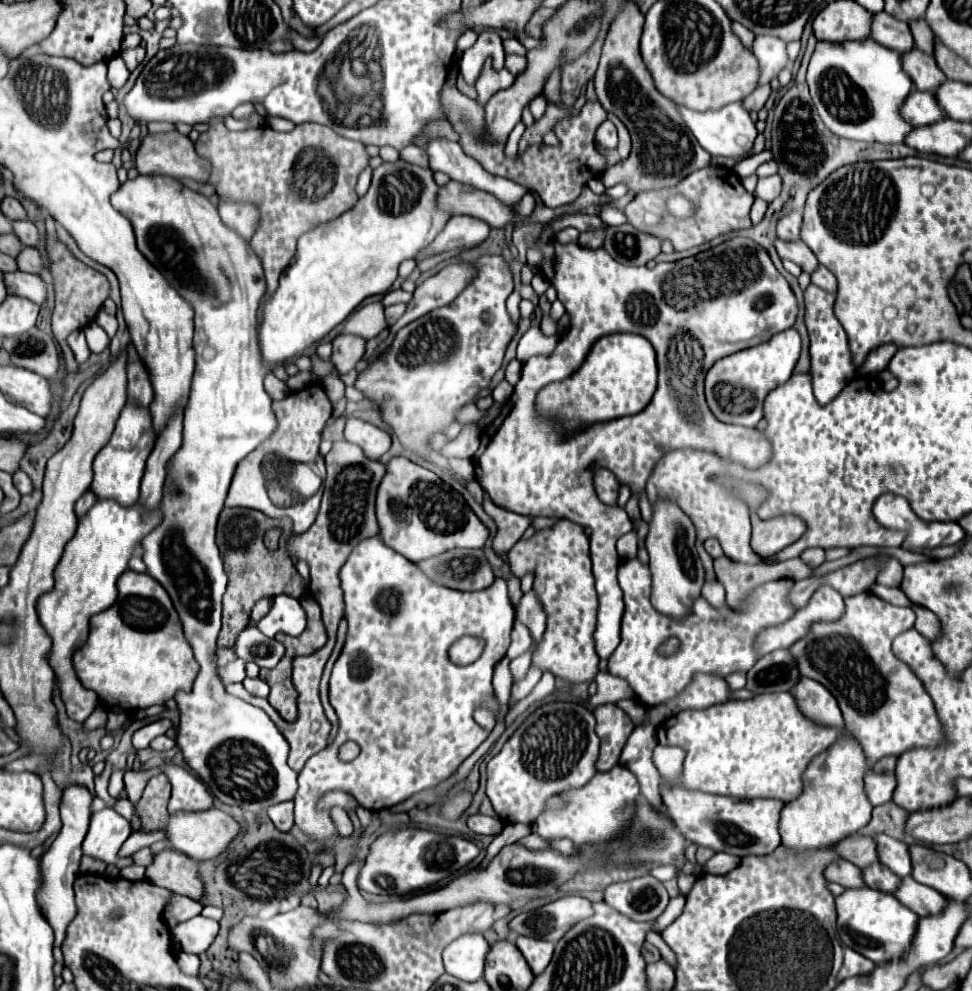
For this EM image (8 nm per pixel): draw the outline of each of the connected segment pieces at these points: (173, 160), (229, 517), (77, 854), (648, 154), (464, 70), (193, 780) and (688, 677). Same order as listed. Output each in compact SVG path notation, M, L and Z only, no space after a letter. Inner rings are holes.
M178 131L144 137L136 155L136 169L140 171L140 175L166 175L172 179L192 179L202 185L208 183L210 171L212 171L210 161L200 157L194 151L194 143L188 137L180 135Z
M226 507L218 519L218 533L216 543L220 547L220 555L224 561L224 571L228 575L228 589L224 593L224 609L222 609L222 631L218 637L218 647L234 647L242 629L246 629L250 621L250 611L256 601L264 597L276 595L294 595L296 599L302 597L302 577L296 571L290 557L284 559L284 543L292 535L290 519L272 519L256 509L244 507ZM270 529L280 529L280 543L276 551L270 551L264 545L264 537ZM286 561L286 573L284 573Z
M74 783L62 791L62 803L60 803L62 831L56 837L56 841L50 845L50 849L42 855L42 863L40 863L44 883L42 883L42 895L38 895L38 903L42 903L42 913L46 915L46 919L50 919L50 925L54 927L56 945L62 945L66 927L76 915L72 883L78 875L80 857L82 857L82 841L86 837L88 823L90 823L90 803L92 803L92 795L84 785Z
M626 1L610 23L602 47L600 67L596 71L596 95L608 113L614 113L632 135L632 153L612 169L604 171L604 187L626 183L630 191L642 193L662 187L672 187L696 169L708 167L712 155L704 151L694 135L682 123L674 103L666 99L652 81L640 55L640 37L644 27L644 15L634 1Z
M480 33L478 41L466 49L462 53L462 59L460 59L460 73L464 77L464 81L474 87L478 77L482 75L484 71L484 65L490 63L496 71L504 69L504 59L506 59L506 53L504 53L504 47L502 47L502 39L498 33Z
M162 763L158 769L172 783L172 799L168 811L204 811L212 807L212 795L208 787L194 773L174 763Z
M638 557L624 559L618 567L618 583L624 591L624 617L622 617L622 631L620 631L620 645L614 655L608 659L608 671L632 687L638 701L646 707L656 707L678 697L698 673L718 675L726 679L728 675L754 667L760 659L756 651L756 637L768 629L782 625L788 621L796 607L790 601L790 591L794 587L792 579L778 579L768 581L762 587L756 587L746 603L738 609L732 609L728 603L722 607L712 607L702 595L694 601L692 609L682 617L674 619L664 613L658 613L650 603L652 593L652 577L648 565L642 564ZM668 637L680 639L680 649L676 655L660 657L656 647L666 641Z

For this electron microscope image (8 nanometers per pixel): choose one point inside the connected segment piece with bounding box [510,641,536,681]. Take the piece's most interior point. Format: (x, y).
(519, 666)

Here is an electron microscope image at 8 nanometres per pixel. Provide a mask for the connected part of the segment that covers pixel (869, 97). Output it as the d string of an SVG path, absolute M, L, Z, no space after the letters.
M868 39L866 43L818 43L808 65L812 101L824 125L838 137L866 143L904 143L914 129L902 117L902 105L914 89L902 69L902 55Z

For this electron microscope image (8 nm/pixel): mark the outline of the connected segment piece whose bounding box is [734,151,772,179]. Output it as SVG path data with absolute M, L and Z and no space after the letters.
M762 151L762 153L758 153L758 155L752 155L752 157L748 157L748 159L742 159L740 163L736 163L734 171L736 171L736 175L738 175L740 179L744 179L744 177L748 177L748 175L756 173L758 165L762 165L764 161L770 161L770 159L772 159L770 151Z

